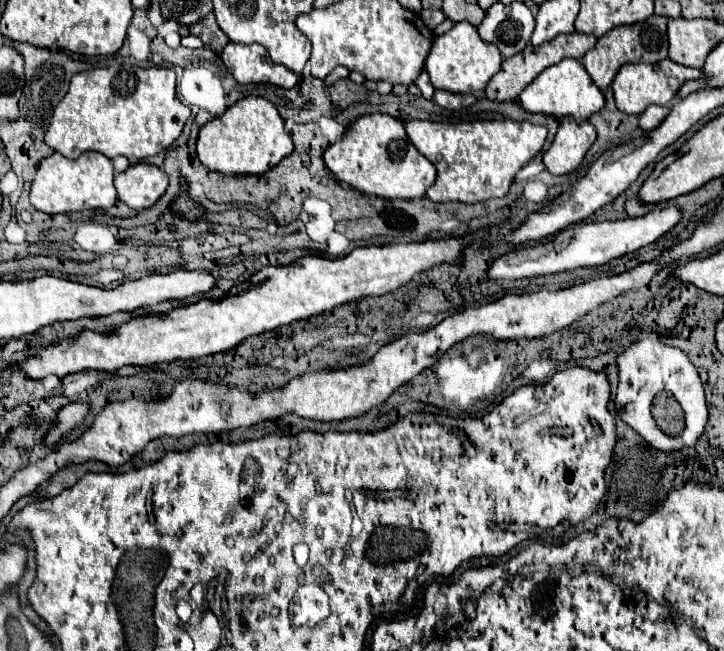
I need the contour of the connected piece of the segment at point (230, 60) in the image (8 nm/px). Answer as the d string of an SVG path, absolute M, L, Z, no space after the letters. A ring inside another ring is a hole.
M228 43L222 49L220 59L230 69L234 79L242 85L272 83L290 89L298 83L298 75L294 71L286 69L280 63L274 63L268 51L256 43L250 45Z

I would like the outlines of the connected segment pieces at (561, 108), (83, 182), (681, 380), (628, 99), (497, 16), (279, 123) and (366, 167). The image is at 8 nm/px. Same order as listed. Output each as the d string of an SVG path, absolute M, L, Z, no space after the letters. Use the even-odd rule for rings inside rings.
M562 59L558 65L544 69L522 93L520 103L530 113L544 113L552 117L574 117L578 123L586 121L590 115L604 107L604 95L590 79L586 69L578 59Z
M60 153L44 157L32 179L30 203L44 213L74 213L84 209L110 209L116 203L116 189L112 185L112 161L102 153L82 153L78 159L66 159Z
M638 339L618 355L616 365L618 365L618 389L614 395L616 409L618 409L620 419L628 423L640 437L644 437L650 445L654 445L660 451L674 451L680 447L688 447L688 445L694 445L702 437L704 425L708 421L708 409L704 403L704 387L702 387L696 367L680 349L660 339ZM658 391L670 391L682 405L686 425L680 435L672 437L658 429L650 411L652 399Z
M664 59L656 65L644 65L644 63L628 63L622 65L612 81L612 89L614 89L614 99L616 99L616 107L628 115L640 115L646 111L648 105L656 103L656 105L668 105L676 95L678 89L684 81L690 79L698 79L702 75L700 69L690 69L684 65L678 65L670 59Z
M496 1L494 5L490 5L482 23L478 25L480 39L494 43L500 49L502 57L520 53L530 43L532 31L534 15L520 1L514 1L510 5Z
M242 97L224 115L200 127L198 159L212 171L224 175L256 175L278 165L292 149L292 137L284 129L284 119L278 109L264 97Z
M388 113L362 115L352 121L342 139L324 151L324 163L338 181L348 183L360 193L384 199L422 197L436 179L436 167L428 163L428 159L424 159L416 147L412 147L404 121Z

